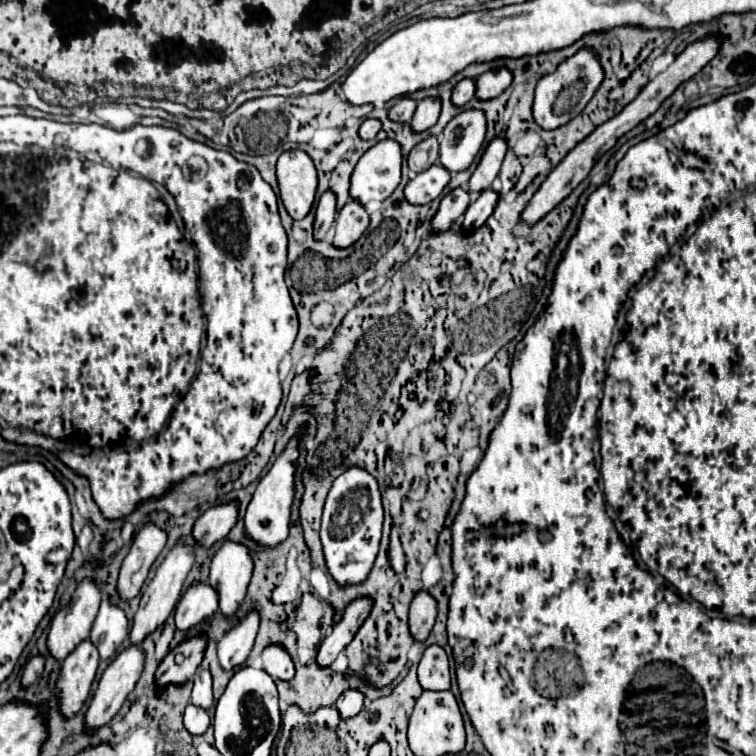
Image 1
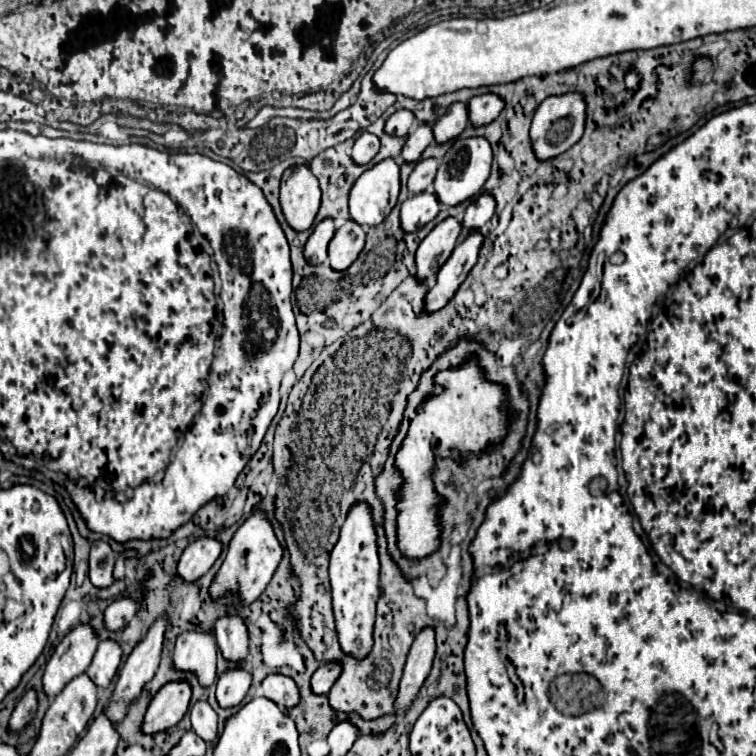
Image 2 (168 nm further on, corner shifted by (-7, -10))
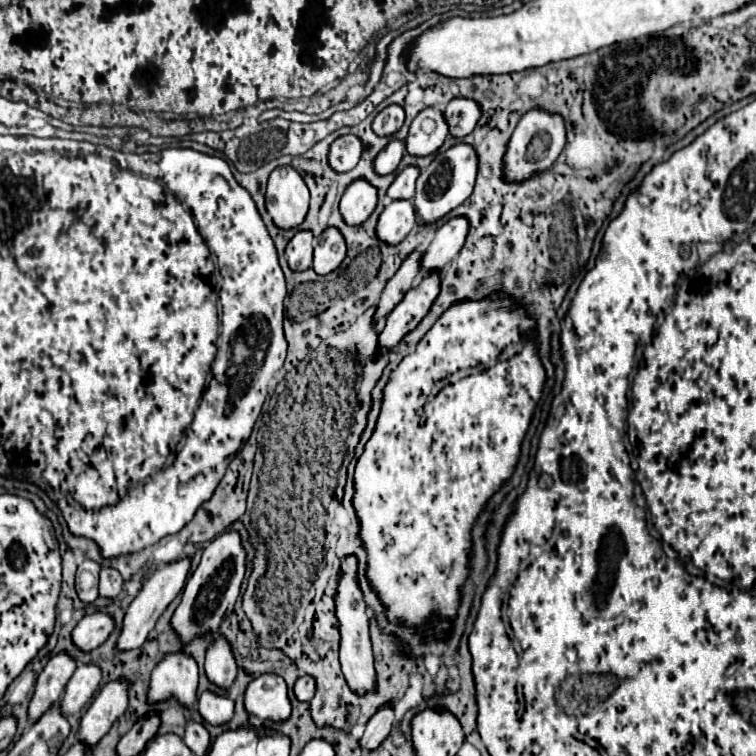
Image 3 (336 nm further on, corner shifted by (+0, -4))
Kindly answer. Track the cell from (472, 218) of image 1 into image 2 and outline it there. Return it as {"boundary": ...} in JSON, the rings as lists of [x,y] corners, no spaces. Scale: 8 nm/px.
{"boundary":[[[478,231],[462,237],[462,241],[454,247],[450,259],[440,267],[436,275],[436,283],[430,287],[428,295],[424,297],[424,311],[434,313],[452,299],[460,283],[466,279],[466,275],[474,267],[480,245],[482,245],[482,235]]]}

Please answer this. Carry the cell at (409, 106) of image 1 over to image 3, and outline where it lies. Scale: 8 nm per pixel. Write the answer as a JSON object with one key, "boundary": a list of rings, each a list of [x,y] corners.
{"boundary":[[[389,105],[383,111],[379,111],[373,119],[373,131],[381,137],[395,135],[405,121],[405,111],[399,105]]]}

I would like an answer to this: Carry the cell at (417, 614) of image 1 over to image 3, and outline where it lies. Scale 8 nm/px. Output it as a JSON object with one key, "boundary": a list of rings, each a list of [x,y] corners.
{"boundary":[[[387,701],[387,703],[383,703],[383,707],[371,717],[371,721],[367,723],[367,729],[365,729],[363,737],[361,737],[361,747],[363,747],[363,751],[371,751],[371,749],[379,747],[381,741],[389,735],[393,721],[395,721],[393,703]]]}

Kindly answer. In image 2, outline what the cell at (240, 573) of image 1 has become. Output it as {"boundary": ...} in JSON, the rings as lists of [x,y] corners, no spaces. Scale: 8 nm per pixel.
{"boundary":[[[238,615],[216,621],[216,643],[222,657],[230,663],[240,663],[248,655],[248,629]]]}

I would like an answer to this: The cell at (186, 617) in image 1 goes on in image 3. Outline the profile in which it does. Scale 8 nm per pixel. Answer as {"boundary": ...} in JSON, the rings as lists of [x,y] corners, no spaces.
{"boundary":[[[185,651],[167,653],[151,673],[149,701],[165,701],[173,695],[181,705],[191,709],[197,701],[197,683],[197,661]]]}

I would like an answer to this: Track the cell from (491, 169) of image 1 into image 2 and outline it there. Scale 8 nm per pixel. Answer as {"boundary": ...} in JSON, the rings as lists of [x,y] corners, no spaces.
{"boundary":[[[482,193],[478,199],[474,199],[470,203],[470,209],[466,209],[466,215],[462,219],[464,231],[466,233],[468,231],[480,231],[490,221],[490,217],[494,215],[494,207],[496,207],[494,199],[486,193]]]}

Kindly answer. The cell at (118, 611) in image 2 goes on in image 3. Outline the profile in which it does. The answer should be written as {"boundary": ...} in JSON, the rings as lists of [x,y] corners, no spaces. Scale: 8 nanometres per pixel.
{"boundary":[[[97,611],[83,617],[77,623],[77,627],[73,629],[73,641],[83,651],[89,651],[89,649],[99,647],[113,633],[113,629],[115,629],[113,617],[103,611]]]}

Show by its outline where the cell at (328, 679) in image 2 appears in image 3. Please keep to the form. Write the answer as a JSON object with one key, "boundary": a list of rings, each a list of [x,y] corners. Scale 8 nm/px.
{"boundary":[[[301,675],[295,683],[295,695],[299,701],[311,701],[315,695],[315,679],[311,675]]]}

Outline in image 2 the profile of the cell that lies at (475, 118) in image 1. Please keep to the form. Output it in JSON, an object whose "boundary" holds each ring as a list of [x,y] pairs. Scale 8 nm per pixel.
{"boundary":[[[484,137],[456,139],[450,151],[446,151],[446,155],[440,159],[438,173],[434,179],[436,199],[440,199],[442,205],[460,205],[462,201],[472,199],[474,195],[480,193],[486,179],[490,177],[490,165],[492,165],[492,149]]]}

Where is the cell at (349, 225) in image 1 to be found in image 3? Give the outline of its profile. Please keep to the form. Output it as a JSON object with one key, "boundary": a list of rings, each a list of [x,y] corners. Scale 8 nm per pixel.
{"boundary":[[[327,227],[317,241],[315,247],[315,255],[313,255],[313,269],[319,275],[327,275],[331,271],[335,271],[343,259],[345,259],[345,237],[337,227]]]}

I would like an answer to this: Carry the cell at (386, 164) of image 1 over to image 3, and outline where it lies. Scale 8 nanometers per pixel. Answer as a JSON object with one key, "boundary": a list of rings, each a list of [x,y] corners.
{"boundary":[[[355,179],[341,197],[341,215],[347,225],[361,225],[377,207],[377,189],[365,181]]]}

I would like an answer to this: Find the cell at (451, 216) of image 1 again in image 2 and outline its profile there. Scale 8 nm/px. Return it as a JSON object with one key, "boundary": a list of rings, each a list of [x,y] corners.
{"boundary":[[[448,217],[442,223],[438,223],[418,245],[416,251],[416,279],[432,279],[438,269],[446,263],[452,249],[458,243],[458,237],[462,233],[462,225],[458,219]]]}

